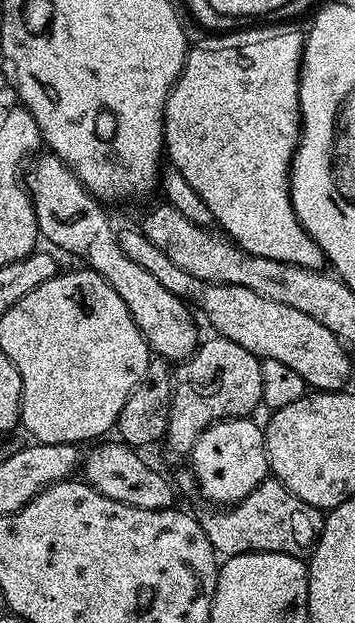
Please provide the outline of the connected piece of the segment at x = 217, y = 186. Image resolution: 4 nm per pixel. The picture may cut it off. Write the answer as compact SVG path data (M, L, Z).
M287 29L284 33L271 33L268 37L259 37L256 41L247 41L244 45L239 45L235 35L215 35L204 44L188 48L181 75L175 80L175 85L171 89L169 96L167 96L167 102L165 103L165 111L163 112L163 148L166 160L171 160L168 161L170 168L181 171L181 175L185 175L185 180L189 183L189 187L193 187L193 191L197 191L197 195L201 195L201 200L205 203L205 207L209 207L209 211L213 211L215 225L238 248L257 255L261 259L275 259L281 263L289 263L302 269L322 270L325 265L325 258L321 247L307 234L305 227L297 219L291 202L291 161L295 157L295 147L299 140L301 128L299 67L303 59L304 40L305 37L302 32L298 33L295 29Z

